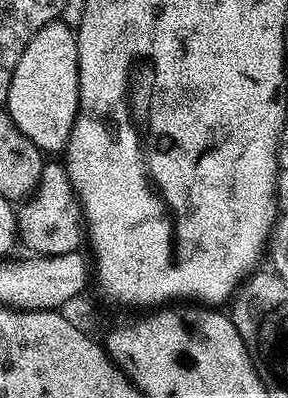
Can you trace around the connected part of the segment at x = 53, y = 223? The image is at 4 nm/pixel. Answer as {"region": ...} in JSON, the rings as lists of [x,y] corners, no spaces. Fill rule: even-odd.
{"region":[[[45,162],[35,191],[19,204],[16,211],[16,230],[19,242],[24,242],[36,257],[69,255],[71,251],[81,250],[80,239],[82,243],[86,231],[82,226],[80,203],[68,181],[63,162]]]}

